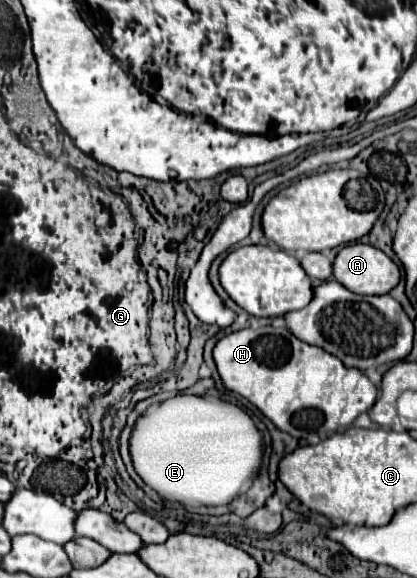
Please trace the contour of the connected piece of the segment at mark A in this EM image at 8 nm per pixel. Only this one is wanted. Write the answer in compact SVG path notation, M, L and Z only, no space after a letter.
M347 244L333 260L333 278L355 294L387 294L399 282L397 264L371 244Z

